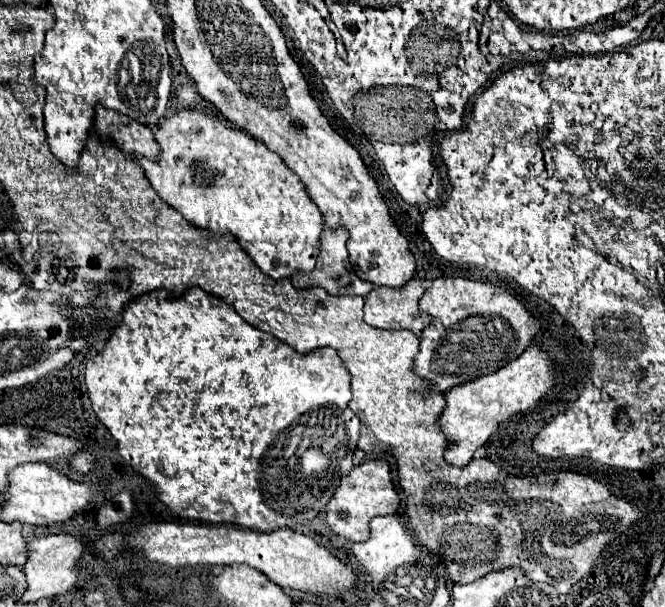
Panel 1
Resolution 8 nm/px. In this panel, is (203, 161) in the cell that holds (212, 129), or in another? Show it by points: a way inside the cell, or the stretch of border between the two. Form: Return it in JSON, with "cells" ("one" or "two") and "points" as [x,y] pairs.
{"cells":"one","points":[[202,144]]}

